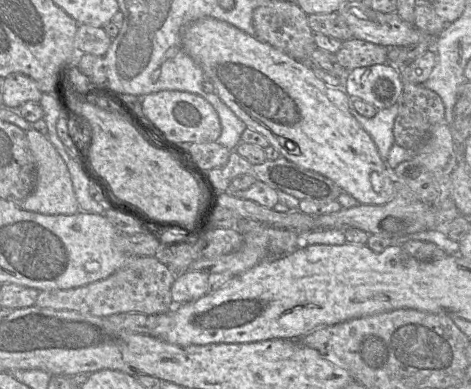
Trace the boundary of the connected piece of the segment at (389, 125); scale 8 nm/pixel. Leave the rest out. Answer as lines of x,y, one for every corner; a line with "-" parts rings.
350,102
350,113
370,135
375,143
381,158
386,161
391,147
395,144
393,127
398,115
399,105
378,110
374,117
367,118
360,115

